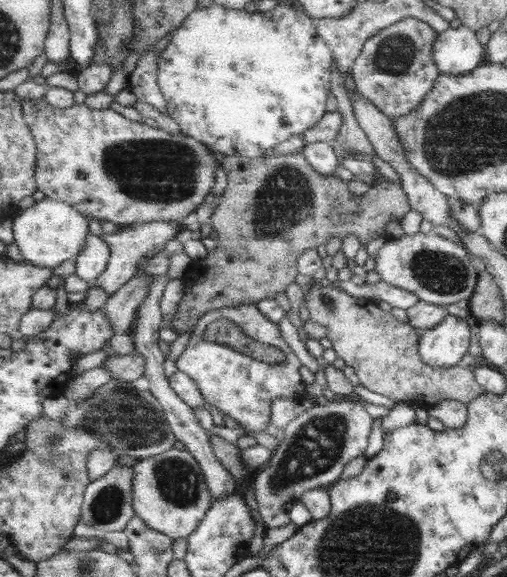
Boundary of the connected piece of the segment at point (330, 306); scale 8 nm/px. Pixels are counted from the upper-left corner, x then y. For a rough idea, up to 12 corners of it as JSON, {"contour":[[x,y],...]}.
{"contour":[[310,285],[310,319],[366,389],[426,410],[483,392],[426,366],[414,328],[371,299]]}

